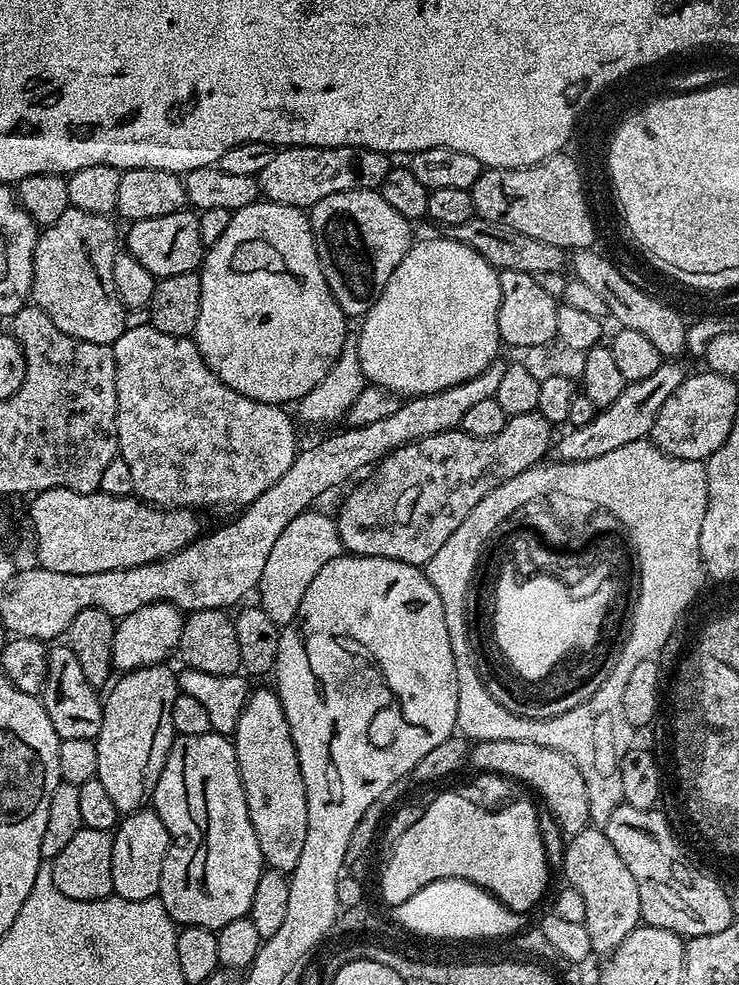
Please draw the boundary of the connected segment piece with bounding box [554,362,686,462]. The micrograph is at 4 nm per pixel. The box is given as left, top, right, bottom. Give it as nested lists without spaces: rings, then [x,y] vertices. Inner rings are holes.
[[[662,362],[650,378],[625,383],[622,394],[618,394],[610,406],[597,411],[595,418],[586,422],[586,426],[569,427],[568,433],[555,441],[555,459],[586,462],[590,458],[602,458],[602,454],[610,454],[610,450],[618,450],[618,446],[626,446],[626,442],[645,439],[651,433],[658,410],[662,410],[662,402],[666,402],[666,398],[670,398],[670,394],[674,394],[674,390],[678,390],[684,381],[685,369],[680,369],[676,364],[679,363]]]

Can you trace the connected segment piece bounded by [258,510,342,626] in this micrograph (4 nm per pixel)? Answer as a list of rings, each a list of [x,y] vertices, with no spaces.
[[[309,510],[298,514],[282,534],[278,534],[278,542],[274,542],[274,550],[270,550],[270,558],[266,558],[266,570],[262,570],[262,578],[258,585],[258,606],[274,618],[278,625],[286,625],[298,614],[298,606],[302,606],[302,597],[310,582],[326,562],[341,555],[342,545],[336,529],[336,521],[331,515],[323,516],[317,510]]]

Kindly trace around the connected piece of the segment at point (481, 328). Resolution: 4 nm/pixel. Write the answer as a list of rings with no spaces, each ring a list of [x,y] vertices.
[[[447,238],[424,240],[421,244],[420,241],[413,243],[406,258],[402,258],[402,262],[398,262],[398,270],[394,270],[394,274],[390,274],[390,282],[386,282],[382,294],[378,294],[378,302],[374,302],[374,306],[370,306],[370,310],[359,321],[358,358],[362,362],[365,381],[369,385],[385,388],[387,392],[394,392],[401,398],[411,398],[434,394],[438,390],[446,390],[450,386],[458,386],[458,382],[466,382],[470,378],[482,374],[482,370],[486,370],[486,366],[490,366],[493,360],[497,359],[499,352],[496,351],[502,348],[502,341],[498,334],[499,305],[500,272],[492,268],[490,262],[486,262],[486,258],[482,258],[482,254],[478,254],[470,245]]]

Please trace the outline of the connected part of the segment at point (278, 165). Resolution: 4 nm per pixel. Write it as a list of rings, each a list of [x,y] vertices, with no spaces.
[[[284,146],[273,151],[266,170],[259,174],[263,199],[282,206],[311,210],[330,194],[355,188],[379,189],[394,164],[389,153],[369,148],[319,148],[318,146]]]

